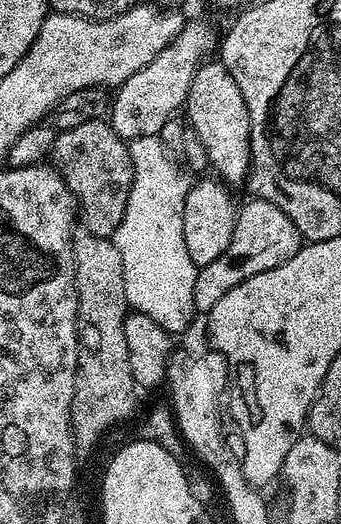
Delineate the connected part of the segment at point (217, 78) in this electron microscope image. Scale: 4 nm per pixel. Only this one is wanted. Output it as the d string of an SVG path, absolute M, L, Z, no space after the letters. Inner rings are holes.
M203 64L194 75L194 82L190 84L188 110L190 121L198 132L197 140L206 155L212 169L222 179L231 177L234 181L242 181L251 172L250 135L248 107L244 103L244 95L240 91L238 81L233 72L222 65Z

